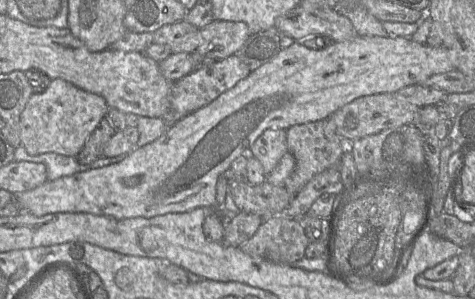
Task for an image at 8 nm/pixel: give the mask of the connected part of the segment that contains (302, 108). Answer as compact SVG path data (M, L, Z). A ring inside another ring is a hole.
M361 36L329 46L309 49L293 38L285 37L285 47L271 61L240 80L210 104L188 114L171 126L155 141L133 150L120 162L47 180L42 185L16 195L21 210L41 217L53 213L91 213L117 220L152 218L168 213L184 213L196 208L217 208L216 184L222 173L241 155L247 155L250 146L267 129L286 130L294 125L327 119L353 100L374 94L395 93L400 89L421 84L429 77L455 70L452 55L444 47L430 47L397 36ZM139 177L139 183L127 186L125 178Z

